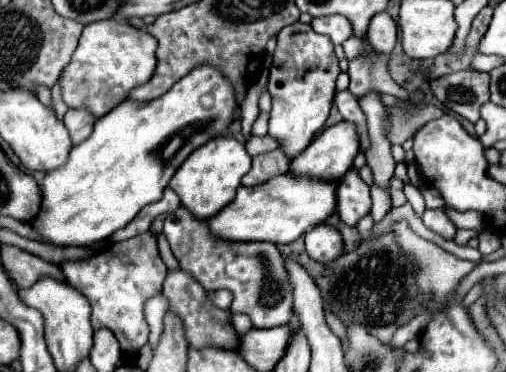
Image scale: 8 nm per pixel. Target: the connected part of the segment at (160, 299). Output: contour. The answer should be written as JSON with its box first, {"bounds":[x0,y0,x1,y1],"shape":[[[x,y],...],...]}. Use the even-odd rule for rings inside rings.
{"bounds":[144,293,168,347],"shape":[[[162,293],[150,297],[146,303],[144,303],[144,317],[146,317],[146,323],[150,327],[150,345],[154,347],[158,341],[160,341],[160,335],[162,335],[162,317],[164,313],[168,311],[168,301]]]}

